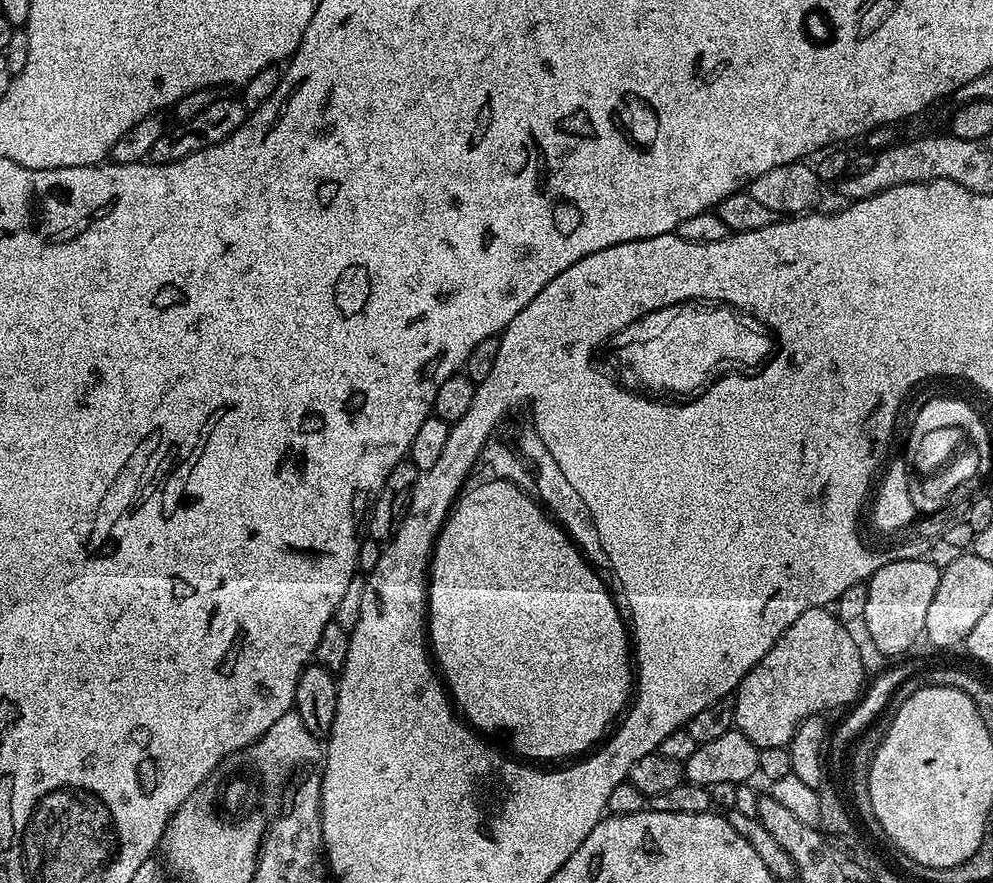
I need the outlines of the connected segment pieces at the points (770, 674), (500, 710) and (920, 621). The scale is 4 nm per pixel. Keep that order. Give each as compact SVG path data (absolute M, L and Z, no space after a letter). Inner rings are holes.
M827 607L806 610L806 614L798 614L794 622L774 642L774 646L742 678L737 686L734 699L736 701L735 727L746 738L754 741L757 748L769 748L770 746L785 747L792 743L798 726L806 718L828 714L831 708L852 706L861 697L866 687L864 678L864 660L860 657L860 648L856 640L848 632L843 620L835 616Z
M488 480L485 484L478 485L477 488L471 488L469 487L452 505L448 521L441 528L439 536L436 537L436 547L432 550L430 561L433 569L444 568L444 584L448 587L429 587L426 605L426 632L430 637L430 652L438 665L439 675L442 677L459 715L477 733L483 734L485 737L497 736L498 739L505 740L517 752L513 752L517 757L528 762L540 762L536 760L564 762L569 758L579 757L605 739L606 733L609 731L608 723L612 719L615 721L625 711L630 700L630 693L634 688L634 668L630 663L630 644L627 639L620 640L620 627L623 624L625 627L625 617L619 616L614 611L612 596L608 592L607 586L600 580L600 573L588 563L585 553L577 547L573 537L571 535L568 537L564 533L567 531L533 497L532 501L522 489L515 488L508 480Z
M931 559L890 562L867 577L866 614L862 627L868 631L872 644L884 656L900 656L908 652L924 636L926 614L934 590L938 590L941 569Z

